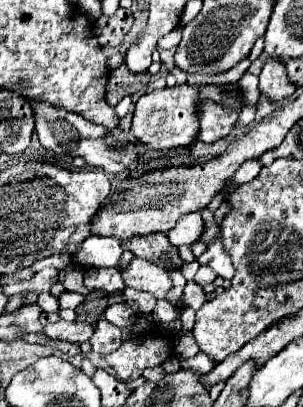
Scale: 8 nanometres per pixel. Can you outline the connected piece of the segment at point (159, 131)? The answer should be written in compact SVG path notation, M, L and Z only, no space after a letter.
M183 83L183 85L175 85L175 87L165 87L165 89L157 89L157 91L149 91L145 95L139 97L139 101L135 103L135 113L133 113L133 135L143 141L149 143L151 149L157 151L171 151L173 153L181 153L187 151L191 143L197 141L197 113L195 113L195 101L201 97L211 97L215 101L225 101L227 105L235 105L235 107L243 107L243 101L239 103L231 103L227 99L223 99L221 89L217 85L205 85L203 89L197 89Z

